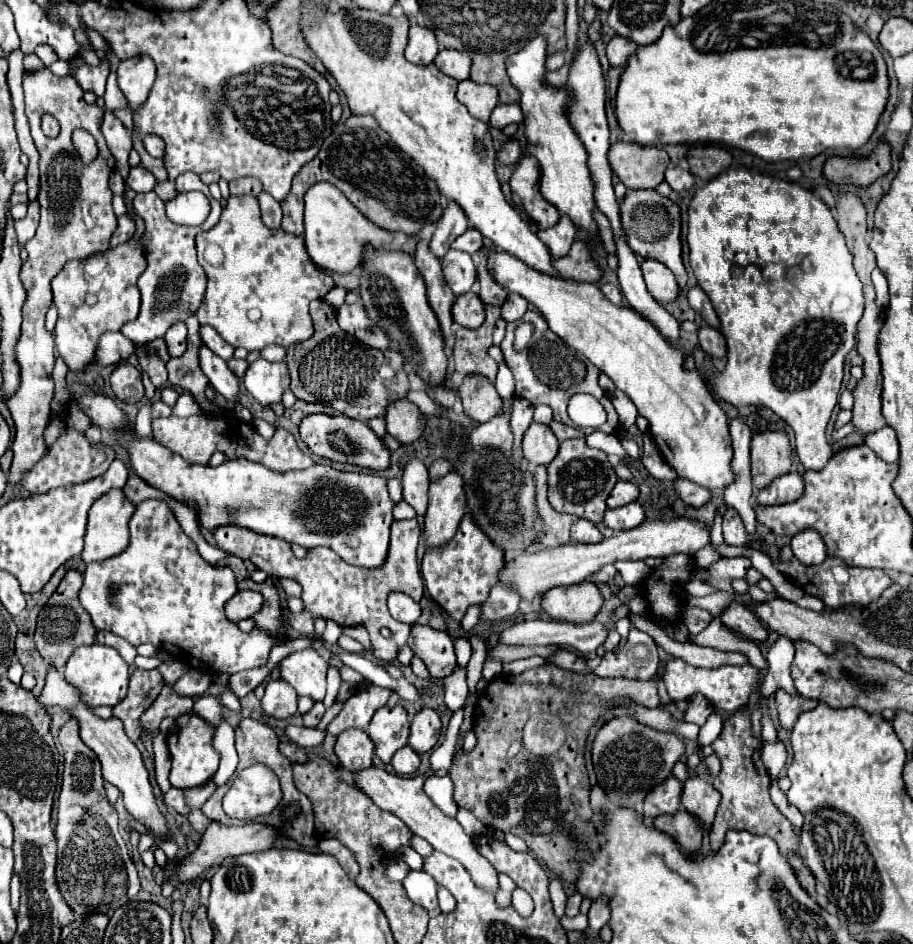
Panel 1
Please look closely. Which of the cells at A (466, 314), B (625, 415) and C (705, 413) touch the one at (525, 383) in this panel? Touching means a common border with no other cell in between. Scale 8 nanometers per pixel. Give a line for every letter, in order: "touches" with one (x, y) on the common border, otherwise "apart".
A: apart
B: touches (615, 411)
C: touches (568, 344)

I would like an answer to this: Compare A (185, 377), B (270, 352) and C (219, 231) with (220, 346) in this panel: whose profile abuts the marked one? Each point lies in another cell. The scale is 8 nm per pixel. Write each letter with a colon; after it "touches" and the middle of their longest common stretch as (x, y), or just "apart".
A: touches (200, 336)
B: apart
C: touches (219, 334)

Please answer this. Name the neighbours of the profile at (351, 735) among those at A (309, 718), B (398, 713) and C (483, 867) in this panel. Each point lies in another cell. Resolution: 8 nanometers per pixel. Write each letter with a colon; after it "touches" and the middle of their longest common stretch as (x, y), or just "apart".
A: apart
B: touches (371, 740)
C: touches (363, 769)

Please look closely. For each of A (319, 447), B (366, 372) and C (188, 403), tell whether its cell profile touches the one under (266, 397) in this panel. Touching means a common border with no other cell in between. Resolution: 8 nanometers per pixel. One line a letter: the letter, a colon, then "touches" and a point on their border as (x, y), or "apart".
A: apart
B: touches (288, 373)
C: apart

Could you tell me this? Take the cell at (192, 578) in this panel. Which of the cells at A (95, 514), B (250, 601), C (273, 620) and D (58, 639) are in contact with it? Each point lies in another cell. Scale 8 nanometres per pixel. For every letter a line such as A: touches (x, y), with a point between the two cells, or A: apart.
A: touches (124, 548)
B: touches (224, 610)
C: touches (264, 628)
D: touches (83, 607)

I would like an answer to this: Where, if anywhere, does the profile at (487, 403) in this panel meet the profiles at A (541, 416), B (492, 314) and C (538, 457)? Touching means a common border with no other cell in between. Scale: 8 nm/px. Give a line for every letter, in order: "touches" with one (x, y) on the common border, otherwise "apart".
A: apart
B: touches (481, 374)
C: apart

